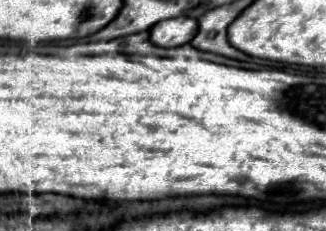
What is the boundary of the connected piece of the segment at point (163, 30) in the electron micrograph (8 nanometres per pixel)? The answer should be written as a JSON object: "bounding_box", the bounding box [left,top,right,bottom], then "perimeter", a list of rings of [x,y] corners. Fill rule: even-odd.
{"bounding_box":[151,16,199,48],"perimeter":[[[179,16],[179,20],[163,20],[151,28],[151,42],[161,48],[175,48],[195,38],[199,24],[193,18]]]}

